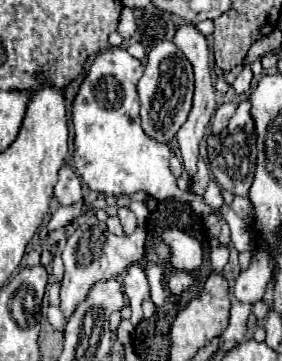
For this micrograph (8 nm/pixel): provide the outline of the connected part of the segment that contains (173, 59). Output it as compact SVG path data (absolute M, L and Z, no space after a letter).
M170 40L158 42L148 58L146 58L146 70L144 76L138 82L138 94L140 94L140 116L142 116L142 128L160 142L170 142L178 128L186 122L190 108L192 108L192 94L194 94L194 72L192 64L184 56L180 48L176 48Z

